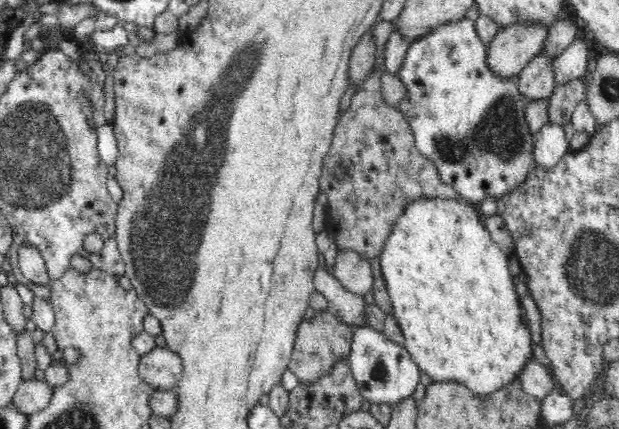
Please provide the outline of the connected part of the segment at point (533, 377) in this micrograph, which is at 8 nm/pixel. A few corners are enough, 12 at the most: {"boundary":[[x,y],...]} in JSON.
{"boundary":[[535,359],[518,384],[539,401],[555,391],[549,367]]}

